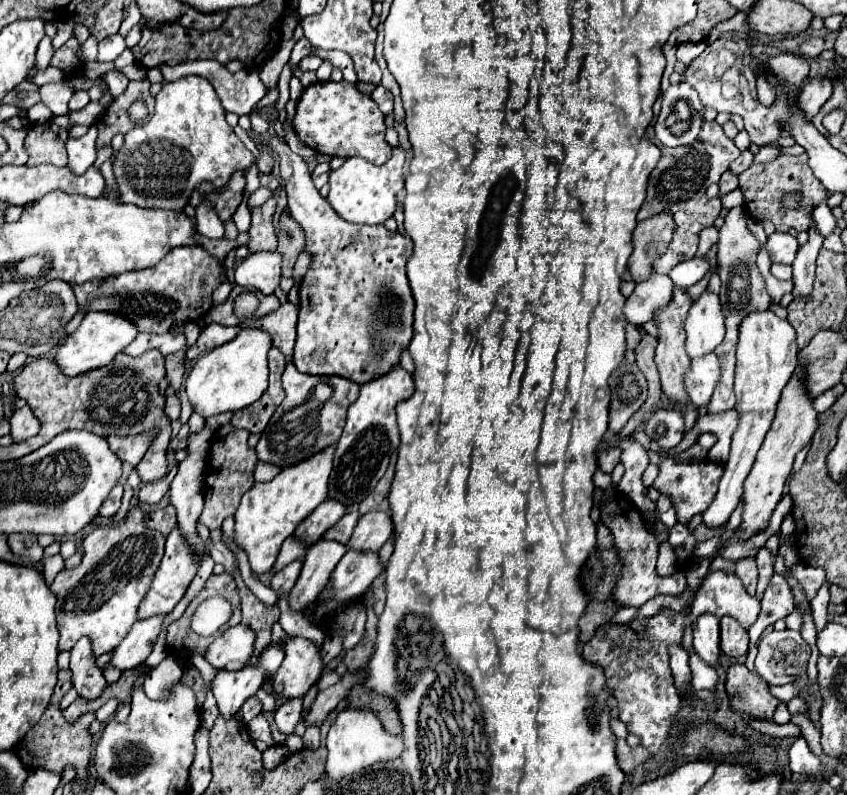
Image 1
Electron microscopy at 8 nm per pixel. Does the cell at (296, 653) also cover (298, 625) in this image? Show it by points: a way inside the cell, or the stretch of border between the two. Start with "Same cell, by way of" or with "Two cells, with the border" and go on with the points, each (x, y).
Two cells, with the border (288, 639), (304, 637), (304, 639), (307, 639), (308, 641), (312, 641), (312, 643), (315, 643), (316, 647), (319, 650), (321, 650)

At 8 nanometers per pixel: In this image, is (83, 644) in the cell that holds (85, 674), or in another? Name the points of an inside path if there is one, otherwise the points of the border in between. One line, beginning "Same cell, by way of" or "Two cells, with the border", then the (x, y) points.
Same cell, by way of (75, 663)

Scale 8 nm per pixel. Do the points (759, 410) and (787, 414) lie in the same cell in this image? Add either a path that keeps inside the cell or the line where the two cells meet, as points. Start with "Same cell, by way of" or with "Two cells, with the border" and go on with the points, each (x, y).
Two cells, with the border (743, 488), (748, 473), (752, 471), (757, 452), (764, 442), (766, 433), (772, 426), (783, 390), (794, 375)

